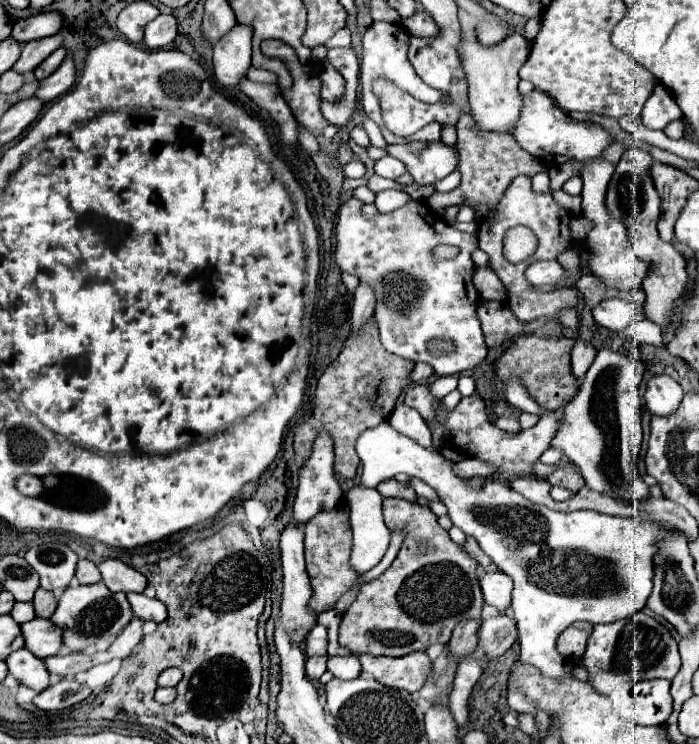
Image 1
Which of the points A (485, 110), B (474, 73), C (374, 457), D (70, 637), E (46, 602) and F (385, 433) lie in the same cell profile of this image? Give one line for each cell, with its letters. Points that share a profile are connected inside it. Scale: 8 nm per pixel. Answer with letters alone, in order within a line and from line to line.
A B
C F
D
E

